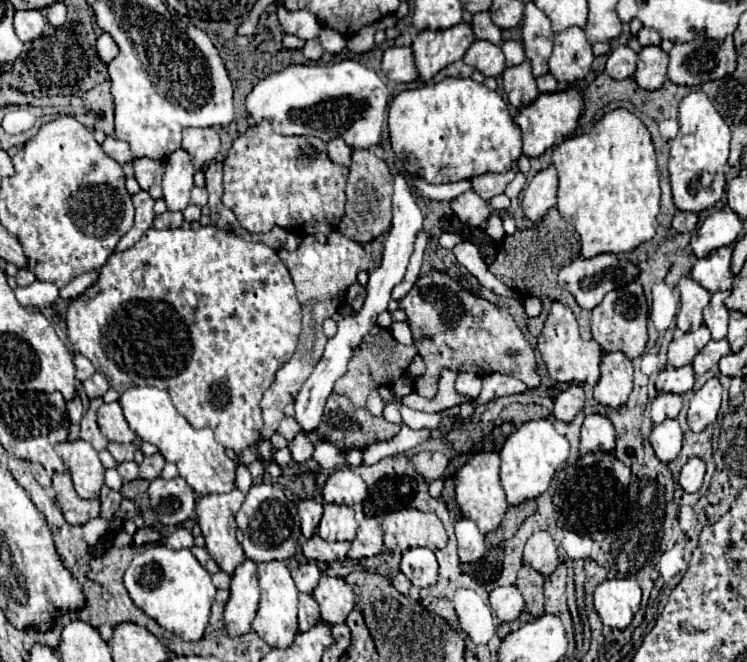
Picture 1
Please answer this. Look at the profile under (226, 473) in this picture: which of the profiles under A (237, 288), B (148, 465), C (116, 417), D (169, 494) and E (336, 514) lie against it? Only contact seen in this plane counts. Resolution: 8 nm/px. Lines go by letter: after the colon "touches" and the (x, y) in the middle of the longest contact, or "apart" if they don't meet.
A: touches (178, 411)
B: touches (162, 455)
C: touches (126, 419)
D: touches (188, 485)
E: apart

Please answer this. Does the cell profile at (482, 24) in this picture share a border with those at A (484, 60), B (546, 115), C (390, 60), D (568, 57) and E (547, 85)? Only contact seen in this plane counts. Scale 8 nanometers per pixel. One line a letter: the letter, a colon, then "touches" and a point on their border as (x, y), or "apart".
A: touches (488, 41)
B: apart
C: apart
D: apart
E: apart

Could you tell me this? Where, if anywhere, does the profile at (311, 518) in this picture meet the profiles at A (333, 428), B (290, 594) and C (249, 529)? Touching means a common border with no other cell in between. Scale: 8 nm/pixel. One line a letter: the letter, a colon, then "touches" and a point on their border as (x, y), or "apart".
A: apart
B: apart
C: touches (299, 518)

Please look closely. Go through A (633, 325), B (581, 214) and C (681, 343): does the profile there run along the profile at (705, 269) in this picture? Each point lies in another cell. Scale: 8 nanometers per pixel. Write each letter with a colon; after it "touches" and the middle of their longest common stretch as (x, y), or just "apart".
A: apart
B: apart
C: apart

